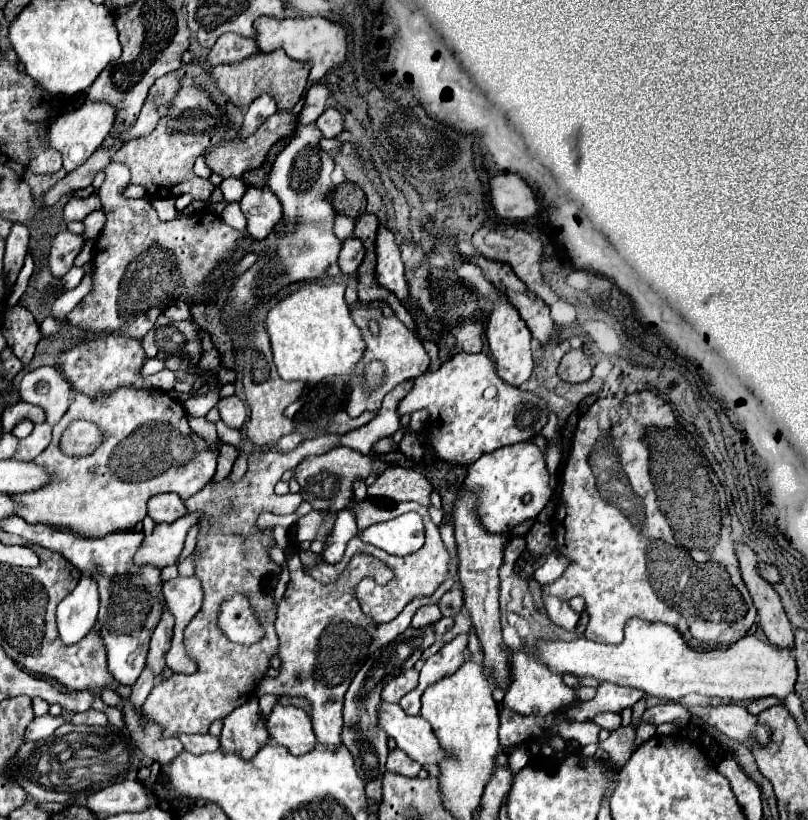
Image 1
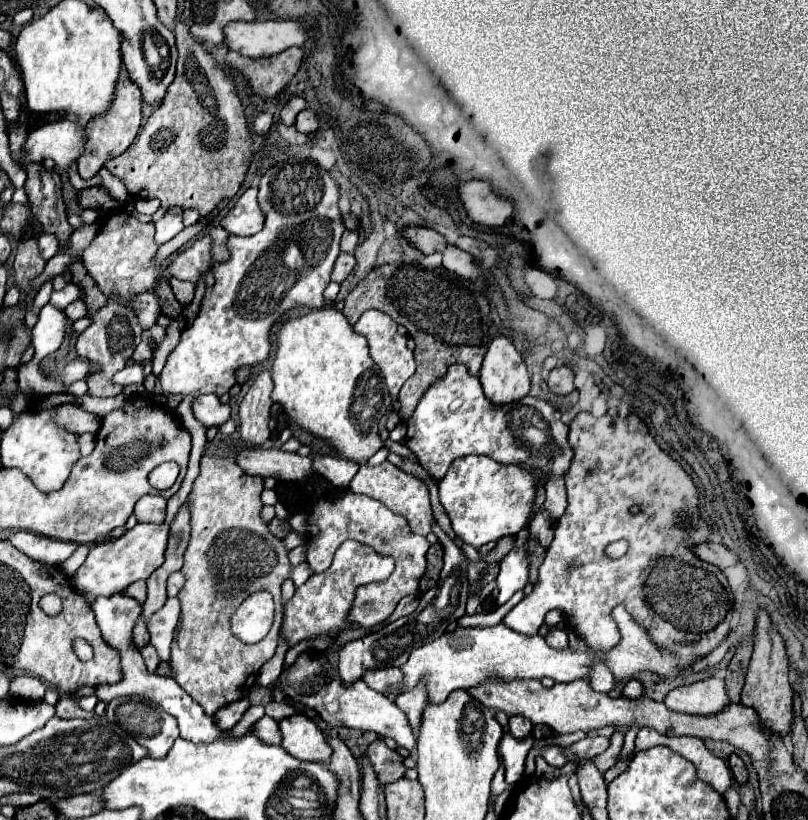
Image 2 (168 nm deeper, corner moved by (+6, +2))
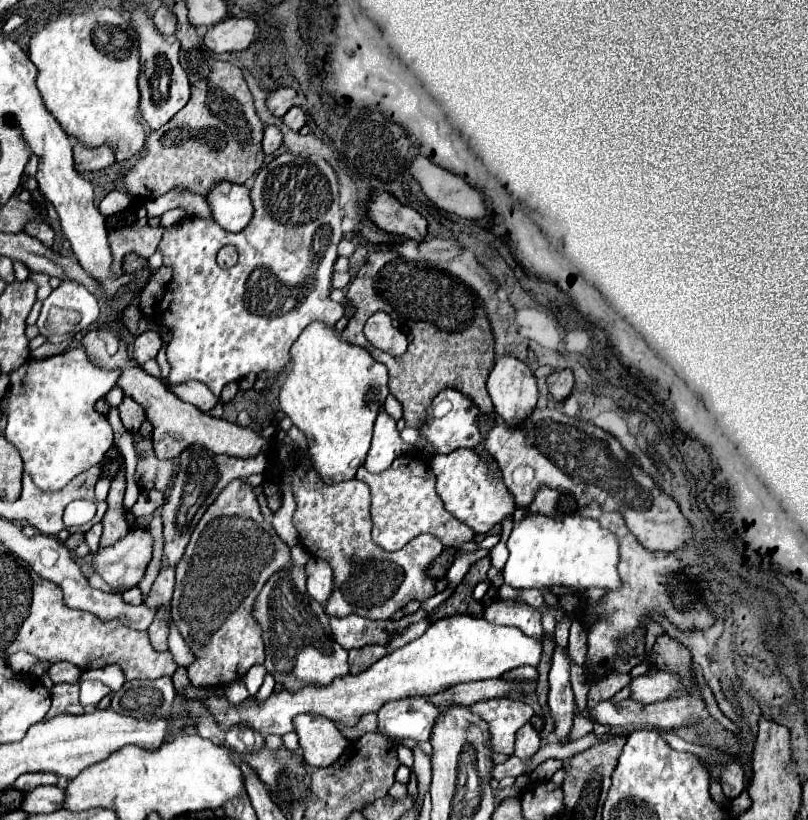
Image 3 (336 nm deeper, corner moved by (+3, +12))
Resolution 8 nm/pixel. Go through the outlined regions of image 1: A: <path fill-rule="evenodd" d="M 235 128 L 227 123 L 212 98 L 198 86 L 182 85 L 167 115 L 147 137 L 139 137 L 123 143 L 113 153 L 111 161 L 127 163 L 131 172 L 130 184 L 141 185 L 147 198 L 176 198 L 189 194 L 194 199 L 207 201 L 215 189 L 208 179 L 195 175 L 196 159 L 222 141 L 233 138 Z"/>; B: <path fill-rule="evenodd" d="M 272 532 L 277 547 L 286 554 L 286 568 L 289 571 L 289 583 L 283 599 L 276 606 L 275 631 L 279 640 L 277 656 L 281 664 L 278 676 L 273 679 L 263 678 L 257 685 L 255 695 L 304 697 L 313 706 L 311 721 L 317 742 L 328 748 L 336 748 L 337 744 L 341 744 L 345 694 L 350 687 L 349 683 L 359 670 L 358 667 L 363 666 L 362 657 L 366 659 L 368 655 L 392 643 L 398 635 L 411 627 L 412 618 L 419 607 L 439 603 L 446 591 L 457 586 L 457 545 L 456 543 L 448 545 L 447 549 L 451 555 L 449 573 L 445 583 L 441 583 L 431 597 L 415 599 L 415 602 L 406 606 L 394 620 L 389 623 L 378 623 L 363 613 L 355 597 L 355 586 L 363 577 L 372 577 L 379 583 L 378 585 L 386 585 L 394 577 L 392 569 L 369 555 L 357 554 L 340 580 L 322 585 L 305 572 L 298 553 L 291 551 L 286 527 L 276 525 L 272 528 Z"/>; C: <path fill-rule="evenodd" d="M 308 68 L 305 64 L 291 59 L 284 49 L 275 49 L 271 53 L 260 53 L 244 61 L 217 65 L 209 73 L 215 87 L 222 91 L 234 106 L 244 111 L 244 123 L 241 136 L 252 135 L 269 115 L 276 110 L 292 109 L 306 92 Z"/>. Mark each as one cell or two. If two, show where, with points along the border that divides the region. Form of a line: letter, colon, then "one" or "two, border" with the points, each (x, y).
A: one
B: one
C: two, border (278, 109), (275, 100), (267, 92), (262, 92), (244, 110)

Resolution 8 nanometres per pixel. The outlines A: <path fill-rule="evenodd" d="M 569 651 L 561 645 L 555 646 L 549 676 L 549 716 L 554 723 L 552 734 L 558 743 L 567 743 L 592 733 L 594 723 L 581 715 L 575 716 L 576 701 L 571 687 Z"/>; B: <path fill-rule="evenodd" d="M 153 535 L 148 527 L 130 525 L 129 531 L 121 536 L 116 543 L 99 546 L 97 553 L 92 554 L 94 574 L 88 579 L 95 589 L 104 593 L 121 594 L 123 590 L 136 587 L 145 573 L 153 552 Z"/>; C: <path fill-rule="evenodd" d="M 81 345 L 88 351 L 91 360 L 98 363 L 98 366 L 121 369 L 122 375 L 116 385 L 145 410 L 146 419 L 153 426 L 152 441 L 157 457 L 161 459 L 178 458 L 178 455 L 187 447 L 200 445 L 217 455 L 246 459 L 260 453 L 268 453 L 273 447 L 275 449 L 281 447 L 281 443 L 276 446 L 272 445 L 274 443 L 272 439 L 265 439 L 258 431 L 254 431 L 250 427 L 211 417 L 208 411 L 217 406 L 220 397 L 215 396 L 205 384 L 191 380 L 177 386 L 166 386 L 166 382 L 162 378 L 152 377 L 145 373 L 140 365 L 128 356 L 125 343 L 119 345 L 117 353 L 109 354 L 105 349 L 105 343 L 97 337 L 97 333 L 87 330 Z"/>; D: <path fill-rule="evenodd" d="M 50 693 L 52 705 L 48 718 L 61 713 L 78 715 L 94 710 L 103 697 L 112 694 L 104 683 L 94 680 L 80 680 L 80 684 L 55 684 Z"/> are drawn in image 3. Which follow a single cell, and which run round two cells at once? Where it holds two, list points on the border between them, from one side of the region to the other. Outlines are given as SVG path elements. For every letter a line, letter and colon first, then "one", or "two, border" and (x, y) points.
A: two, border (575, 716), (572, 719), (572, 727), (568, 733), (569, 740)
B: two, border (94, 574), (98, 574), (111, 586), (123, 589)
C: two, border (167, 387), (182, 400), (207, 412)
D: two, border (80, 684), (79, 701), (86, 710)

